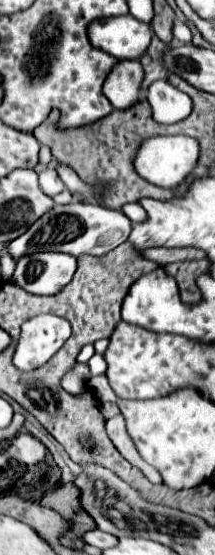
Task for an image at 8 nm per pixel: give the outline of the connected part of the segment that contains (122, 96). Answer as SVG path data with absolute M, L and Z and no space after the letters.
M121 61L109 73L103 85L103 93L115 109L121 109L121 111L131 109L143 99L141 97L143 77L145 73L139 61Z

